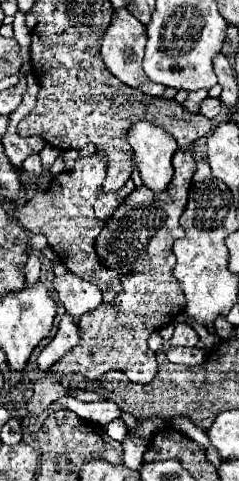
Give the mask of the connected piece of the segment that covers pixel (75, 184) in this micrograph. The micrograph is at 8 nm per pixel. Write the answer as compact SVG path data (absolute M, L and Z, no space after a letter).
M100 155L84 159L78 157L74 169L56 175L44 193L38 191L30 201L16 203L16 219L30 233L44 233L48 237L50 247L56 251L58 259L74 275L98 285L104 301L114 301L116 293L120 293L122 289L122 281L118 273L100 263L100 259L96 257L94 241L96 235L102 231L102 227L108 223L108 217L112 217L112 211L116 211L120 207L120 201L124 201L124 197L128 197L128 193L132 193L136 187L134 181L130 179L118 193L106 195L100 189L104 175L106 175L106 161Z

